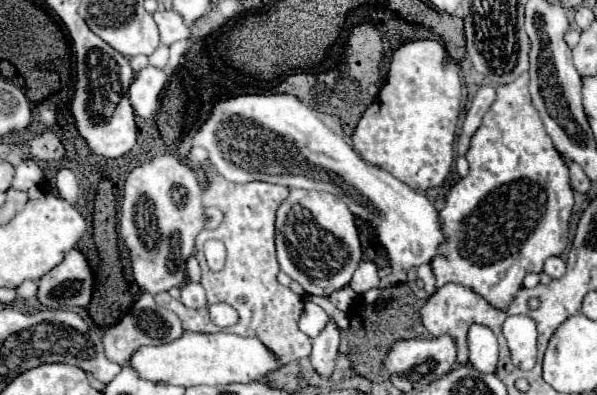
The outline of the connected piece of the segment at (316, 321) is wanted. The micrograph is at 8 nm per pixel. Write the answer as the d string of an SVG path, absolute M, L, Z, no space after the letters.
M304 300L304 308L302 308L302 314L300 314L300 330L304 334L308 334L310 338L316 338L322 328L326 326L328 322L328 314L324 312L324 308L320 308L318 304L310 302L310 300Z

